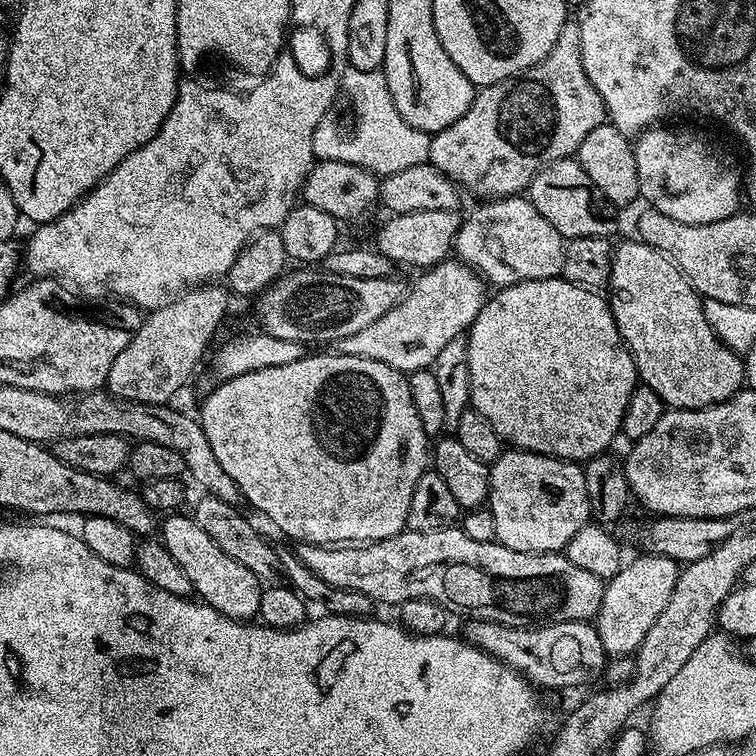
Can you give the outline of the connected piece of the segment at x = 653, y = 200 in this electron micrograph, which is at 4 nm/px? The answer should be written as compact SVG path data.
M668 127L647 128L635 141L639 199L674 222L705 224L736 215L740 196L742 200L741 169L727 164L702 137Z

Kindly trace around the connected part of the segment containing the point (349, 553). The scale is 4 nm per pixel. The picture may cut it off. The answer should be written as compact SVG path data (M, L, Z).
M459 526L430 530L429 532L405 530L394 534L390 538L367 542L345 542L335 546L297 543L294 551L307 569L311 570L313 574L318 574L318 578L322 578L322 582L330 582L330 586L342 586L342 590L362 590L362 594L366 594L377 605L392 604L392 606L398 606L410 598L426 598L427 600L436 600L452 610L461 608L464 612L472 612L468 614L474 614L477 620L493 620L499 624L514 626L515 628L530 628L538 624L557 624L558 622L574 622L575 620L591 621L599 614L599 607L602 606L606 585L605 581L598 579L594 574L589 574L587 570L581 570L579 566L574 566L574 562L570 562L560 552L519 552L518 550L510 550L506 545L499 542L474 542L470 538L466 538L466 534Z

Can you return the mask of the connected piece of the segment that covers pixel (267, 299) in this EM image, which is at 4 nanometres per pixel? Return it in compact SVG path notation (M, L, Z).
M300 266L295 270L297 272L288 270L277 277L254 302L263 331L303 346L328 346L342 338L350 338L350 334L358 334L358 330L366 330L370 322L378 322L386 310L395 306L402 292L392 278L346 278L312 266Z

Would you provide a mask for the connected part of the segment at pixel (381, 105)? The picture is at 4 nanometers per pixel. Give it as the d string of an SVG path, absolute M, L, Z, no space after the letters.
M346 67L342 79L342 92L348 95L348 104L352 107L352 125L347 128L339 124L332 114L326 115L314 129L312 155L316 160L346 162L383 178L396 174L410 166L429 163L429 133L418 130L398 114L390 86L381 69L356 70Z

